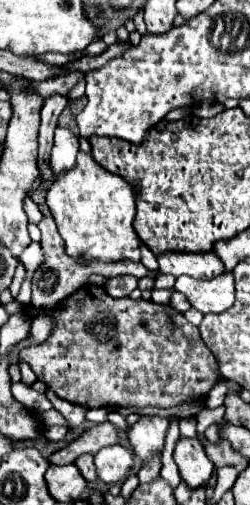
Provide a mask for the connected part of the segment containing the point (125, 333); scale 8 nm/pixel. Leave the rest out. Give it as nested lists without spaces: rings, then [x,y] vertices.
[[[86,284],[62,308],[54,312],[30,308],[30,312],[54,314],[56,328],[46,342],[22,348],[18,356],[58,398],[72,404],[172,408],[188,400],[204,400],[222,378],[198,328],[172,306],[132,298],[116,300],[104,288]]]

